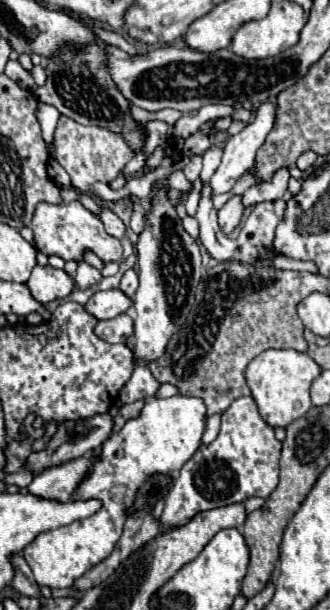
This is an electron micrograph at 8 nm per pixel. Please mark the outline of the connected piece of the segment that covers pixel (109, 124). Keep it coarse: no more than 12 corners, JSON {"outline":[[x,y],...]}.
{"outline":[[67,44],[33,94],[59,114],[121,134],[139,154],[145,126],[119,92],[107,50]]}

